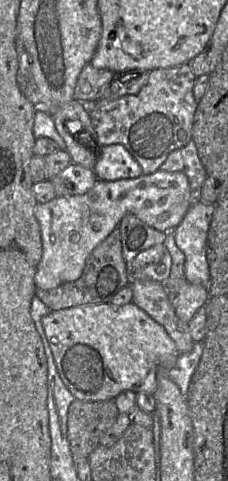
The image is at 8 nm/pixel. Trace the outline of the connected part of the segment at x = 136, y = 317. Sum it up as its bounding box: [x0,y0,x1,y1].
[41,302,178,401]

